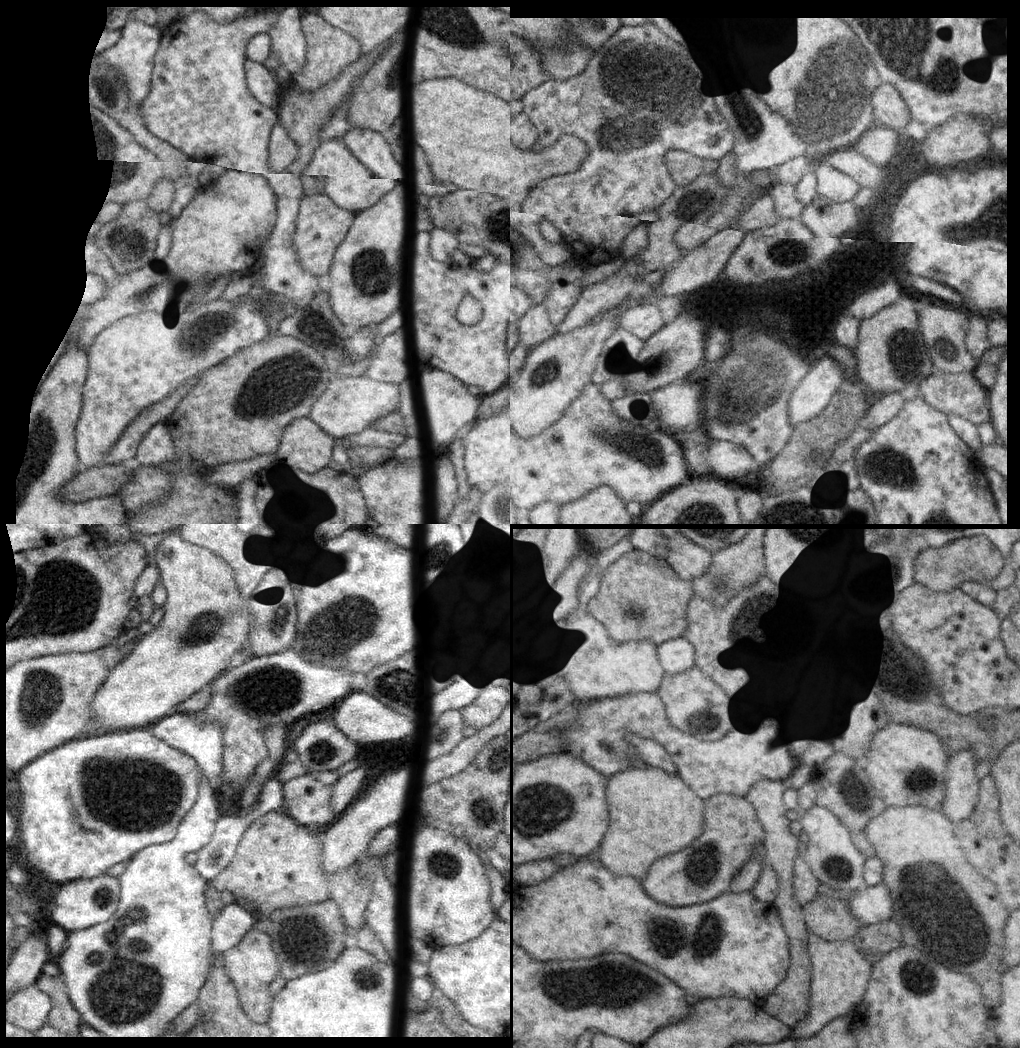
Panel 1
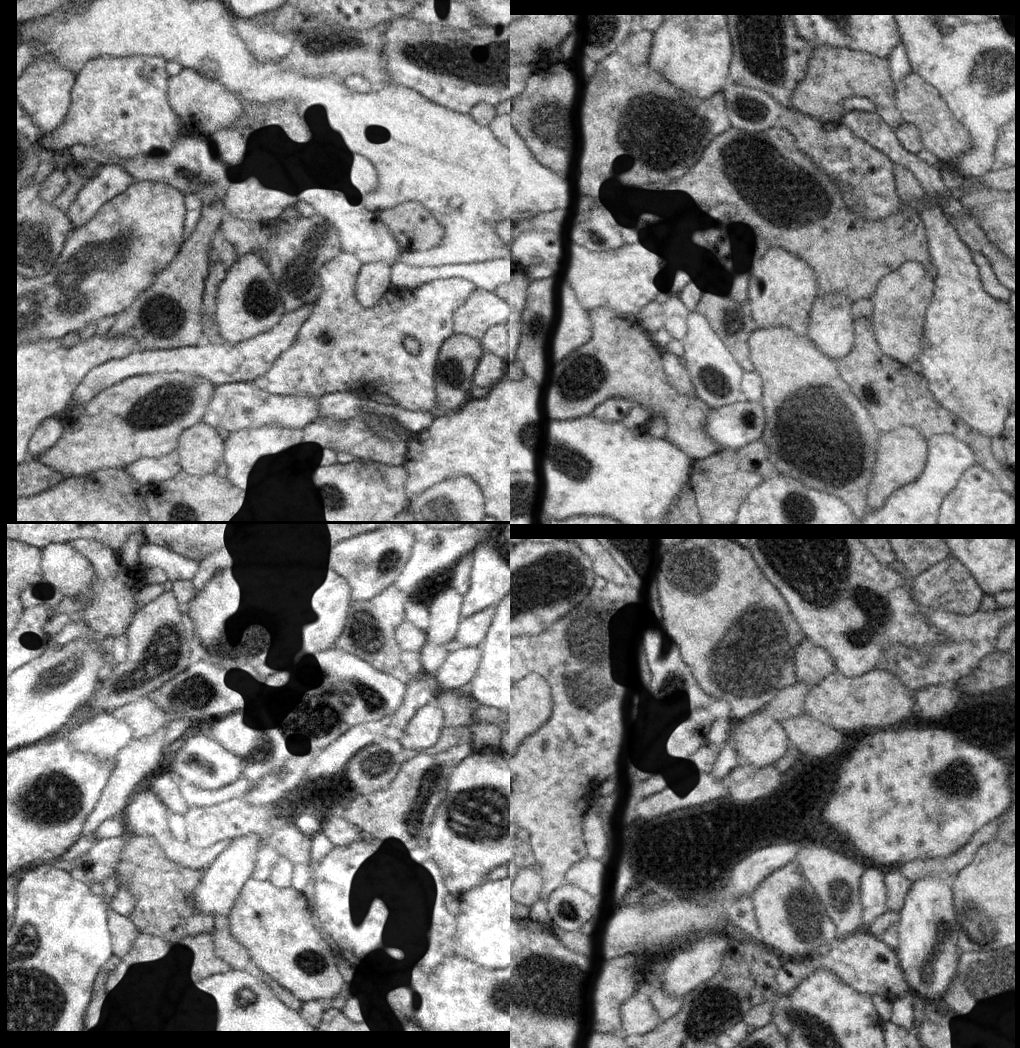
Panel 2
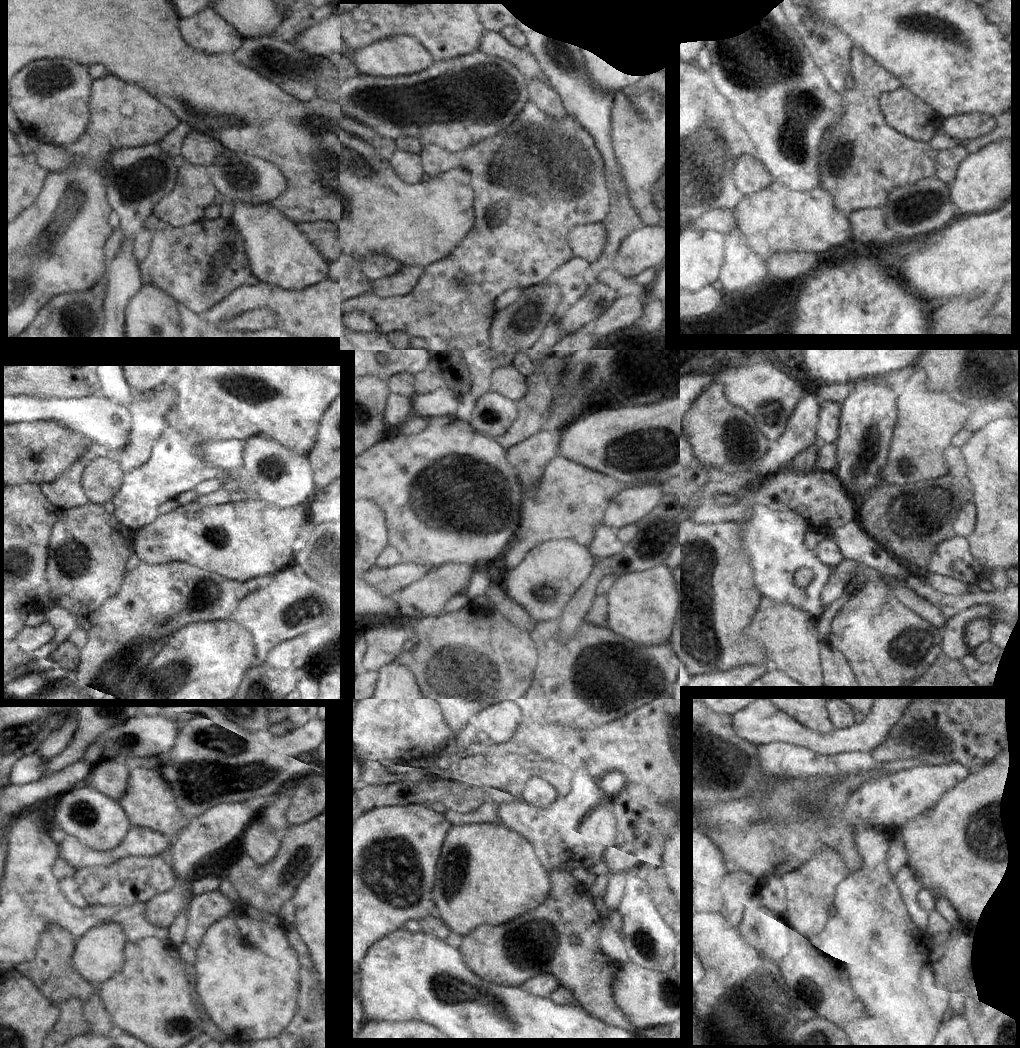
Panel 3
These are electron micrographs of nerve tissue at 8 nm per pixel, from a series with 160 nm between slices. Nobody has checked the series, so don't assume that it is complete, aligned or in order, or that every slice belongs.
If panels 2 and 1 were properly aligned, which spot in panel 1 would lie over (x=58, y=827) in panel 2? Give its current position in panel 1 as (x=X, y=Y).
(x=163, y=816)

